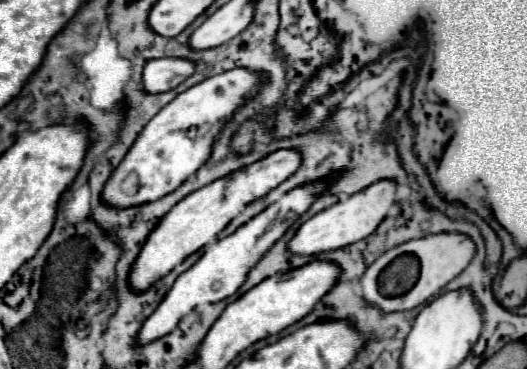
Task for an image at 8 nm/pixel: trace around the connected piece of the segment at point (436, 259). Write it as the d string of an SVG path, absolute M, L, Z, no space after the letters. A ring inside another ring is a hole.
M434 234L434 238L418 238L418 240L410 240L402 246L396 246L394 250L388 250L386 254L382 254L376 262L372 262L368 266L368 270L364 272L362 280L360 280L360 298L366 300L372 306L378 306L384 314L390 312L404 312L404 310L414 310L418 306L422 306L426 300L430 300L432 296L436 296L450 280L454 280L472 260L474 256L474 244L470 242L470 238L466 238L464 234ZM402 254L412 254L418 262L420 262L420 276L416 280L416 284L400 296L394 298L386 298L378 292L378 274L398 256Z

